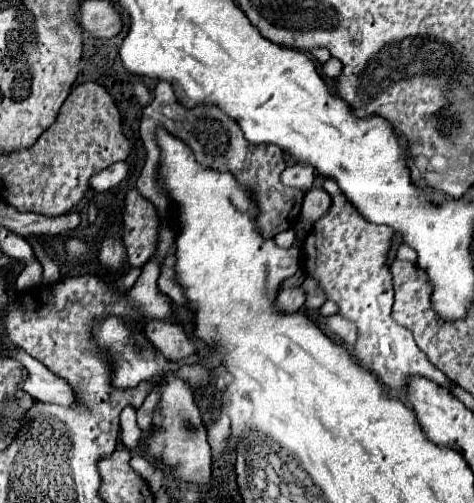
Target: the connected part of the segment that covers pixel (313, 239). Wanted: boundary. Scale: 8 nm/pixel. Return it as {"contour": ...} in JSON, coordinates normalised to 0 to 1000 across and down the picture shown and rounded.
{"contour":[[[688,356],[679,368],[700,408],[688,427],[679,427],[637,487],[637,531],[650,547],[675,559],[692,594],[700,594],[717,610],[717,626],[747,638],[755,650],[755,678],[747,686],[747,710],[755,722],[785,742],[819,769],[852,769],[857,753],[869,746],[903,750],[932,769],[949,769],[954,757],[920,734],[899,706],[882,694],[869,662],[844,650],[823,618],[831,602],[831,575],[827,575],[827,547],[819,535],[819,499],[831,475],[831,459],[823,451],[797,451],[776,443],[764,455],[768,435],[755,416],[730,396],[722,376],[709,368],[705,356]]]}

